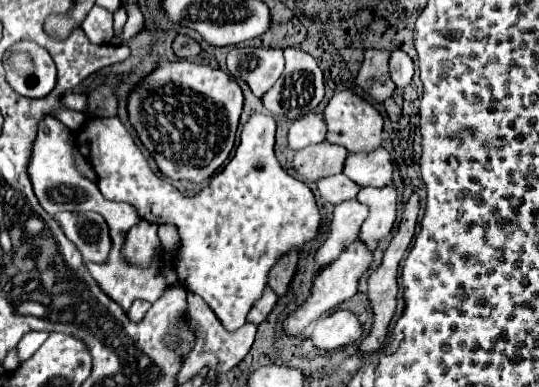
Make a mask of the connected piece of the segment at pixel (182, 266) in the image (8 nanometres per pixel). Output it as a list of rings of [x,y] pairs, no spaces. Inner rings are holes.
[[[253,113],[241,131],[239,147],[233,159],[225,165],[221,173],[217,173],[211,183],[197,193],[195,197],[185,197],[173,187],[169,181],[157,177],[141,149],[135,145],[129,131],[117,117],[111,119],[95,119],[95,123],[87,123],[85,129],[77,133],[77,139],[87,139],[87,149],[83,155],[91,163],[97,173],[99,191],[111,201],[127,201],[133,203],[139,211],[141,219],[151,223],[171,223],[179,229],[181,247],[177,257],[177,275],[179,281],[193,293],[201,295],[209,307],[215,311],[219,321],[227,331],[235,331],[245,325],[245,317],[255,301],[261,299],[267,275],[271,267],[287,255],[287,251],[301,251],[305,243],[313,241],[319,233],[321,213],[315,201],[313,191],[299,179],[291,177],[275,157],[275,119],[267,113]]]

